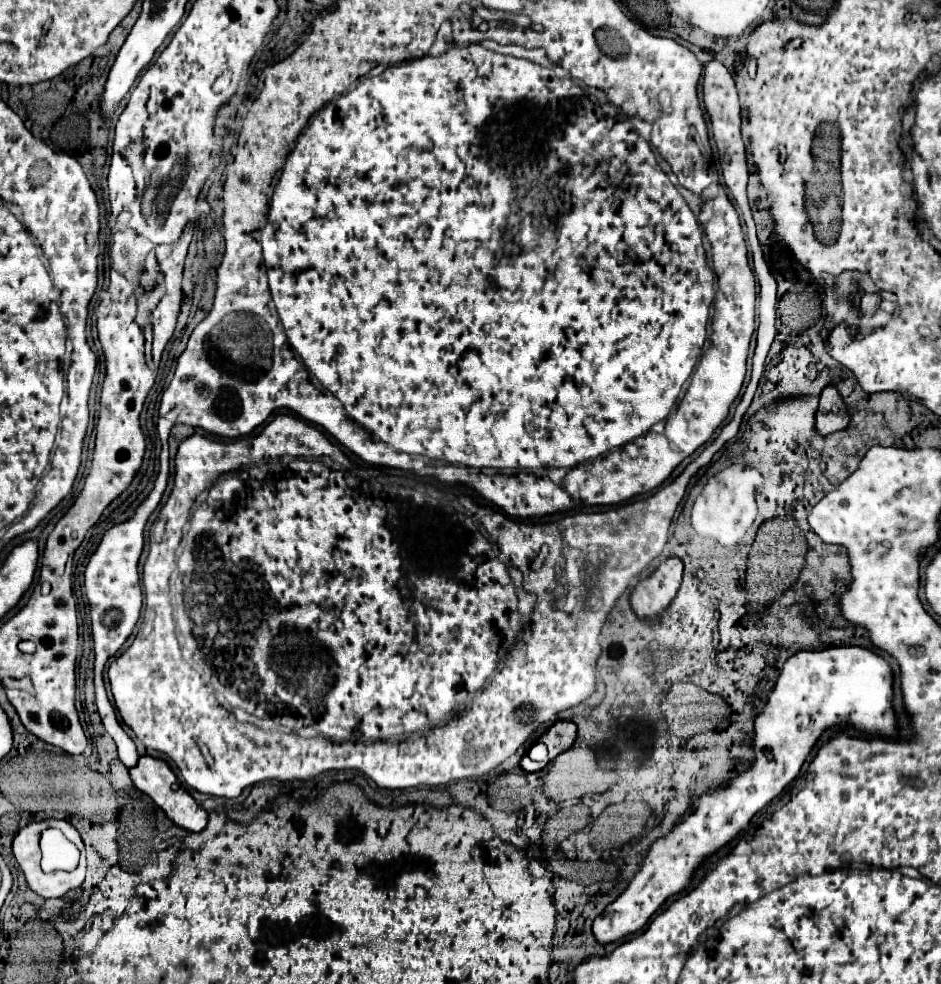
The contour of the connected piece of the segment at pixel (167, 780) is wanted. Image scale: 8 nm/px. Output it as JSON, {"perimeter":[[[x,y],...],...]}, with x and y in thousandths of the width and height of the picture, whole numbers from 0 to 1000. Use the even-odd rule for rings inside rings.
{"perimeter":[[[151,768],[151,770],[147,772],[147,776],[138,780],[138,789],[140,789],[142,799],[145,799],[149,805],[157,807],[157,809],[176,825],[176,829],[179,829],[187,839],[191,839],[191,841],[196,841],[196,843],[202,843],[202,846],[215,846],[215,843],[219,841],[219,837],[221,837],[221,827],[219,827],[219,823],[217,823],[215,819],[210,819],[210,815],[208,815],[208,813],[200,807],[200,803],[189,795],[187,787],[181,783],[181,778],[179,778],[174,772],[162,770],[162,768]]]}

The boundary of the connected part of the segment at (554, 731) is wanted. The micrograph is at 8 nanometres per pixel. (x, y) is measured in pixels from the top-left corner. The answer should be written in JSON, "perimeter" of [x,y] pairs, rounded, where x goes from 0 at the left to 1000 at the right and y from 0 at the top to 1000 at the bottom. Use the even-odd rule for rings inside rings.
{"perimeter":[[[595,732],[574,752],[582,758],[582,764],[584,764],[582,774],[587,774],[595,764],[604,762],[610,756],[610,752],[612,752],[612,736]]]}

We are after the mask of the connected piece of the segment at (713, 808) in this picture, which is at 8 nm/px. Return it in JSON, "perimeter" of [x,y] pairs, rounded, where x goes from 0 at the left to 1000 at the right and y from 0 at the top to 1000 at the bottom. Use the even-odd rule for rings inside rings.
{"perimeter":[[[884,657],[876,659],[869,663],[846,663],[840,667],[827,687],[825,697],[820,699],[816,707],[816,715],[812,724],[806,726],[801,738],[803,738],[803,748],[801,748],[801,776],[797,783],[789,785],[786,789],[778,791],[776,799],[772,801],[761,801],[755,807],[744,809],[735,823],[729,825],[725,835],[718,837],[718,841],[706,850],[699,852],[684,878],[682,884],[674,890],[672,898],[648,919],[644,921],[642,929],[635,931],[629,939],[629,947],[633,957],[646,959],[646,957],[657,957],[661,953],[667,953],[670,949],[676,949],[682,945],[693,929],[712,913],[723,909],[733,900],[733,894],[738,886],[746,880],[746,876],[769,862],[774,856],[778,856],[799,833],[799,829],[810,823],[818,813],[823,813],[850,785],[854,772],[859,770],[861,762],[865,756],[871,752],[871,748],[888,738],[905,738],[910,744],[922,746],[922,748],[935,748],[935,750],[948,750],[954,746],[954,730],[948,717],[950,711],[950,683],[944,675],[944,671],[918,657]]]}

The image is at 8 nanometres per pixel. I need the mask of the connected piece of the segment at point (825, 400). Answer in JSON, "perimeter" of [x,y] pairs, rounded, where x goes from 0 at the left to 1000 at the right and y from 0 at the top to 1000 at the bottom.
{"perimeter":[[[880,390],[871,400],[871,413],[867,419],[867,437],[878,443],[891,437],[897,437],[903,429],[903,421],[899,419],[899,411],[888,396],[888,392]]]}

